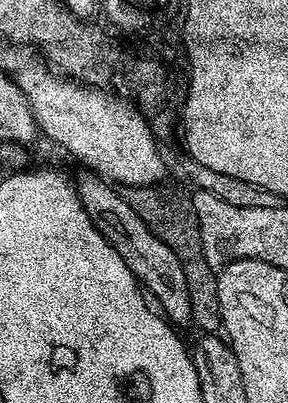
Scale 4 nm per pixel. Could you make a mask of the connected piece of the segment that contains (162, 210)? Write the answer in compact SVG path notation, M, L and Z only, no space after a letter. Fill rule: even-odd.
M166 183L142 184L136 188L122 189L125 202L141 214L141 222L177 254L177 262L181 262L181 270L185 270L185 282L189 282L189 302L191 303L191 324L199 327L203 334L215 334L223 327L221 318L221 302L217 298L217 282L219 277L216 269L205 262L205 250L201 246L201 230L197 210L193 206L188 193L178 192L175 188L166 188Z

